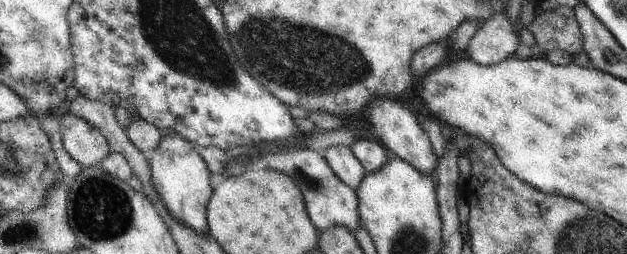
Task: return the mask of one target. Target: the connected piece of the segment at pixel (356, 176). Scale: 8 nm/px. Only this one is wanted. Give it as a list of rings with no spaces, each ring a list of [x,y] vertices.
[[[329,146],[325,149],[323,157],[334,174],[356,191],[366,176],[366,172],[362,163],[353,155],[350,146]]]

